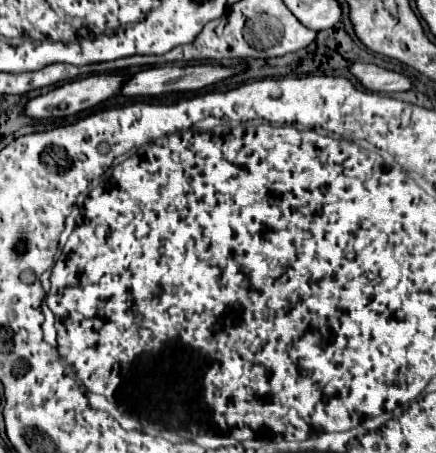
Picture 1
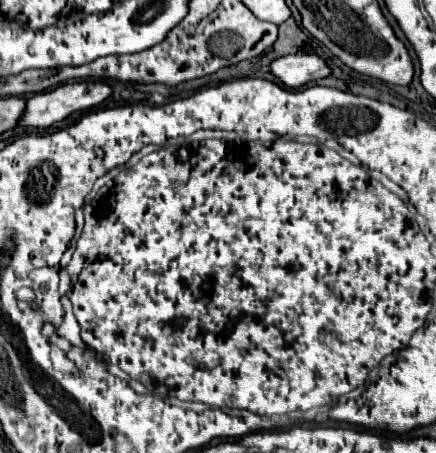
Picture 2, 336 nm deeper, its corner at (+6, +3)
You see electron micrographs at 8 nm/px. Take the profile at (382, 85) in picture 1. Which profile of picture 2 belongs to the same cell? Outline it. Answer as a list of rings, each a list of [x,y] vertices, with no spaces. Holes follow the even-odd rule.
[[[296,54],[282,56],[272,62],[272,74],[282,80],[288,88],[300,88],[312,80],[328,78],[332,74],[330,66],[316,54]]]

